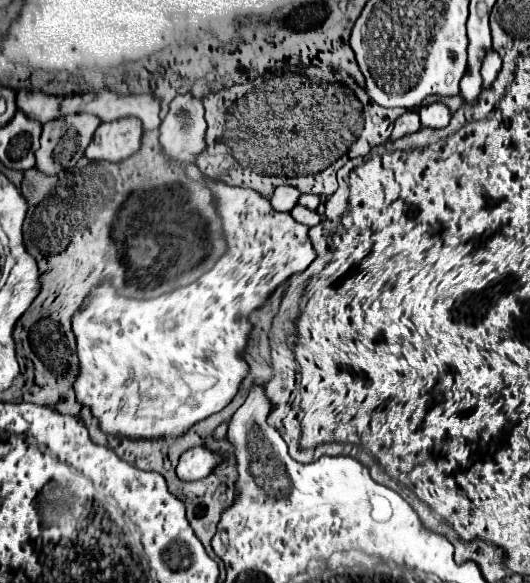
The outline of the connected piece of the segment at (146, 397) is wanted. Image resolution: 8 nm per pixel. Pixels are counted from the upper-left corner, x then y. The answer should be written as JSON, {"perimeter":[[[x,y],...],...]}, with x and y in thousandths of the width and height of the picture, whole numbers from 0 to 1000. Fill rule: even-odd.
{"perimeter":[[[358,161],[332,165],[300,225],[306,264],[328,278],[347,278],[353,300],[370,312],[385,312],[400,326],[404,353],[419,374],[426,432],[374,480],[336,491],[298,511],[238,511],[219,501],[208,480],[192,480],[174,491],[151,528],[132,542],[147,604],[147,645],[136,662],[143,686],[170,700],[174,714],[185,720],[189,741],[230,755],[340,751],[370,724],[426,700],[445,679],[453,655],[472,638],[472,628],[460,617],[460,600],[479,563],[472,542],[506,518],[509,504],[536,480],[574,467],[596,443],[581,405],[585,391],[558,381],[547,364],[525,364],[502,336],[468,322],[426,319],[415,309],[385,302],[370,288],[370,268],[389,254],[389,206],[377,172]]]}

